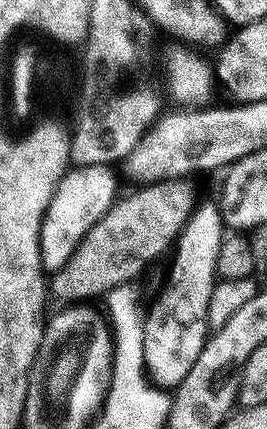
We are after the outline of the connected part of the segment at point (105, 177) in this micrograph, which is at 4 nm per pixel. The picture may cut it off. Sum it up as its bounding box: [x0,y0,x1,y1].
[38,165,116,272]

